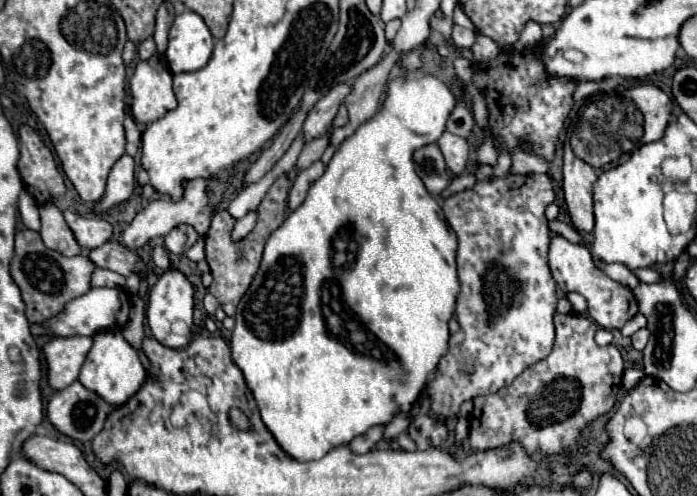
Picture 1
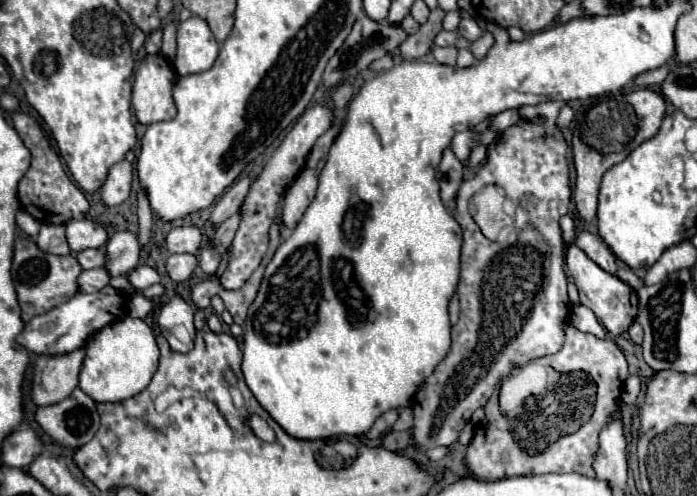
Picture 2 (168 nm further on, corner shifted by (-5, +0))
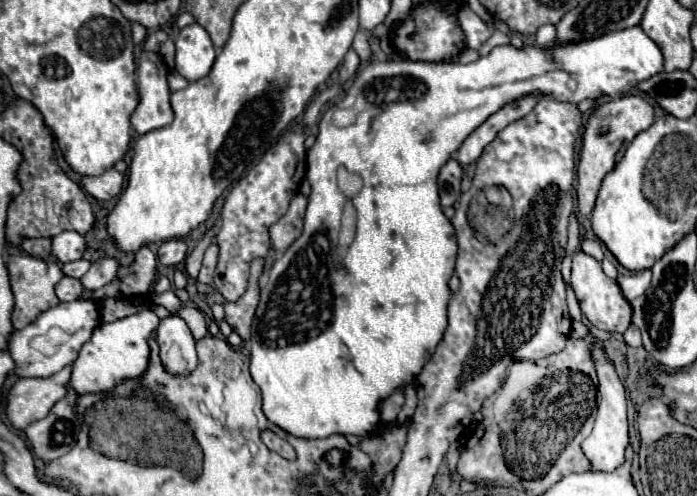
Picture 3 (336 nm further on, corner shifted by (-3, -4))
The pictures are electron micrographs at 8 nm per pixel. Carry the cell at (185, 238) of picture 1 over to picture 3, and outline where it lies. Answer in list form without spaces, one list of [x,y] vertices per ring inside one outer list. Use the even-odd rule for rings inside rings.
[[[171,238],[171,240],[165,240],[159,250],[157,250],[157,256],[159,256],[159,262],[165,264],[165,266],[177,266],[185,260],[187,256],[187,244],[179,238]]]

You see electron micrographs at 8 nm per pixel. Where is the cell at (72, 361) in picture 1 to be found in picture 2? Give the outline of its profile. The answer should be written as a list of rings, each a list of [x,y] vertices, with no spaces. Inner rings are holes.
[[[83,350],[63,356],[39,356],[33,366],[31,400],[37,406],[51,406],[65,400],[79,384],[83,356]]]

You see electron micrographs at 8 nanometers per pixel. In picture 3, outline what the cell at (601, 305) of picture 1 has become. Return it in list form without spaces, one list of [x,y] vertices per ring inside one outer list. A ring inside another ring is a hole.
[[[575,252],[573,254],[573,270],[571,270],[571,286],[577,294],[577,300],[581,304],[581,310],[583,314],[587,316],[587,320],[599,328],[599,330],[605,330],[605,332],[619,332],[623,334],[629,324],[631,324],[631,304],[627,302],[627,298],[623,296],[619,284],[611,278],[607,278],[601,270],[601,264],[587,256],[585,252]]]

